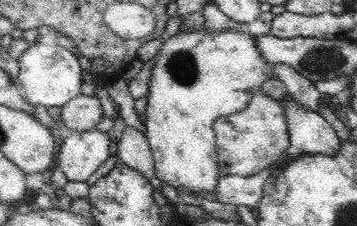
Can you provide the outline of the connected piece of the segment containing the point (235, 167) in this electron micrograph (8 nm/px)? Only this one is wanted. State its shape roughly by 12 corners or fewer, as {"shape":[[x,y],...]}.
{"shape":[[256,91],[214,123],[219,173],[256,175],[290,147],[280,101]]}

